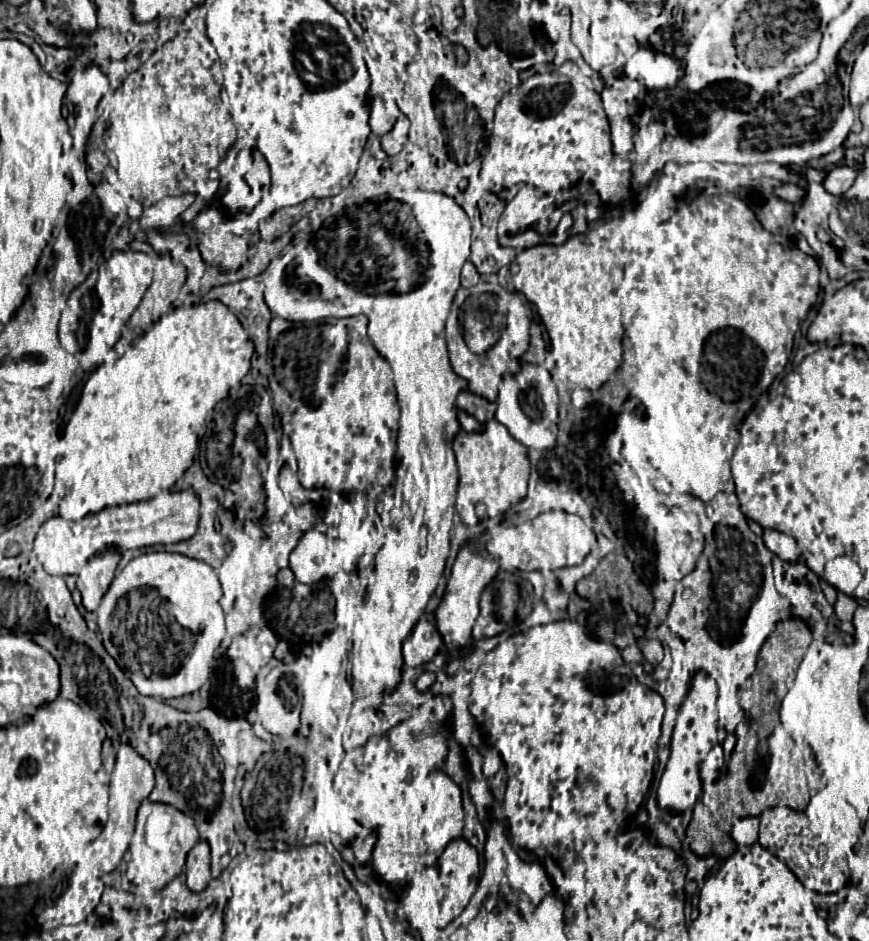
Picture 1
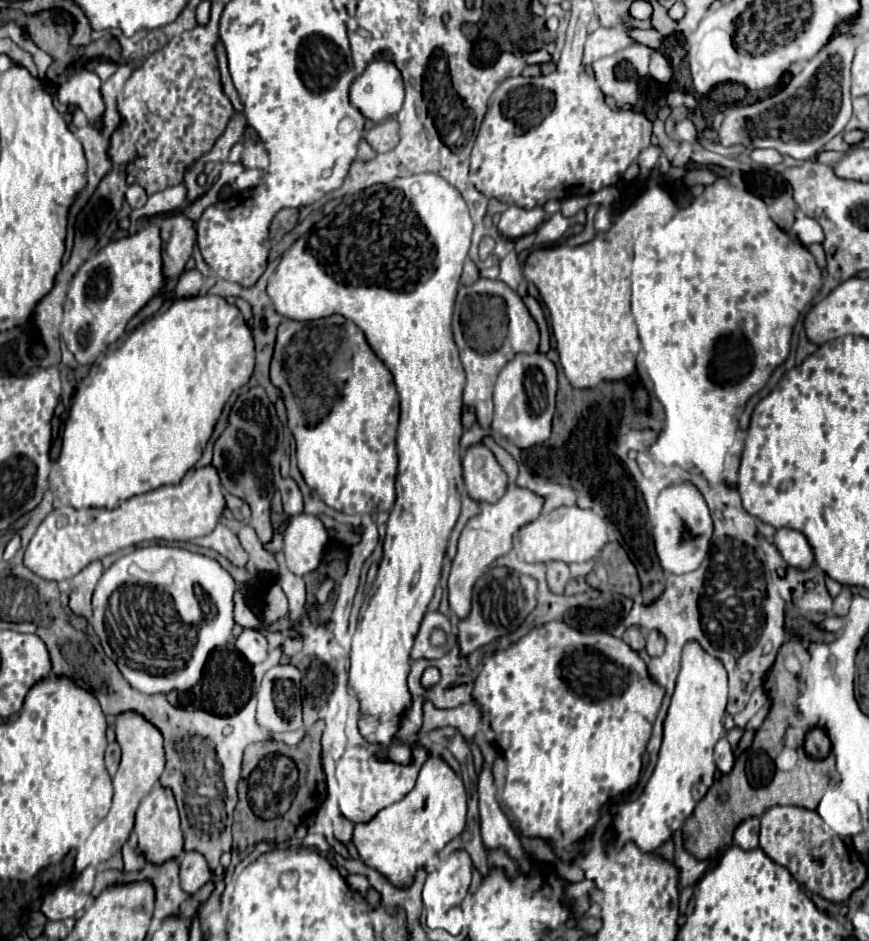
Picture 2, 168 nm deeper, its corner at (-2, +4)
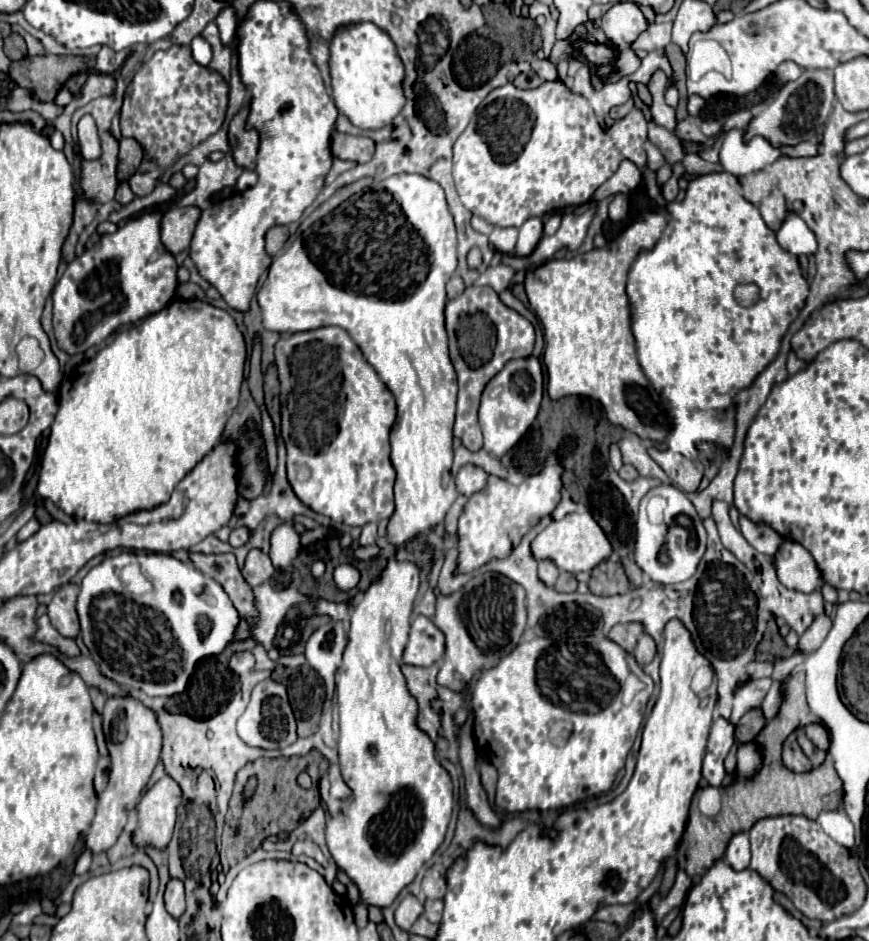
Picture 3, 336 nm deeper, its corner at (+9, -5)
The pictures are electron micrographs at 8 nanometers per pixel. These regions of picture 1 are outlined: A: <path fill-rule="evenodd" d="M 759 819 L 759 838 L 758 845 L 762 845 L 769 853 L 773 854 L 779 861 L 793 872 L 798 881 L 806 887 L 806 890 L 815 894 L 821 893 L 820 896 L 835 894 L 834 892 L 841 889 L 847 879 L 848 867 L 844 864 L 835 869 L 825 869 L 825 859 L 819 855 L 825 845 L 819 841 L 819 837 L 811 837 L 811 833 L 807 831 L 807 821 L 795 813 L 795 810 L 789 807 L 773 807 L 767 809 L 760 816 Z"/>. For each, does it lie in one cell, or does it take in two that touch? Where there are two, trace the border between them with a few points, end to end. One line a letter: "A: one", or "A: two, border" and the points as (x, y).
A: one

